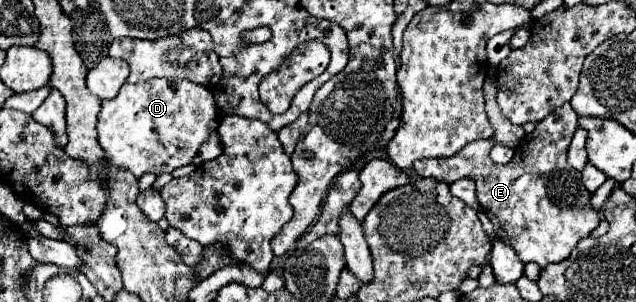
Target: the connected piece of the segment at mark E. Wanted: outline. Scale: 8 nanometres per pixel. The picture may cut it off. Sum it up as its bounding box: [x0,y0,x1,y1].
[414,103,600,267]

